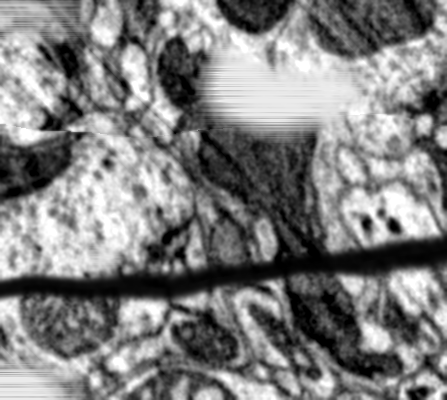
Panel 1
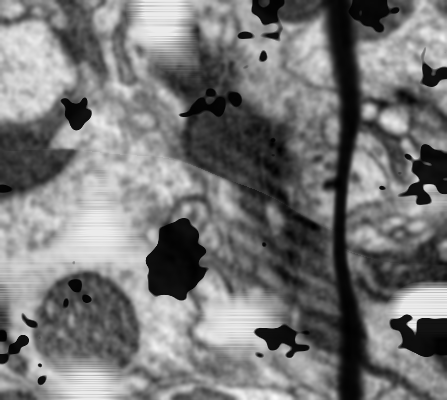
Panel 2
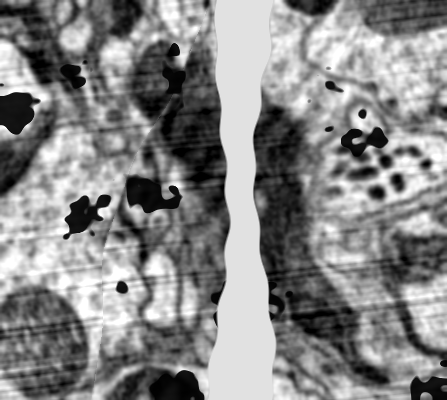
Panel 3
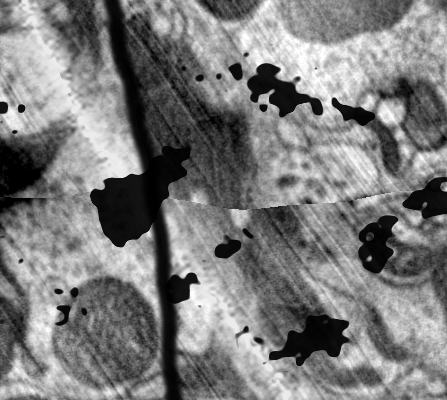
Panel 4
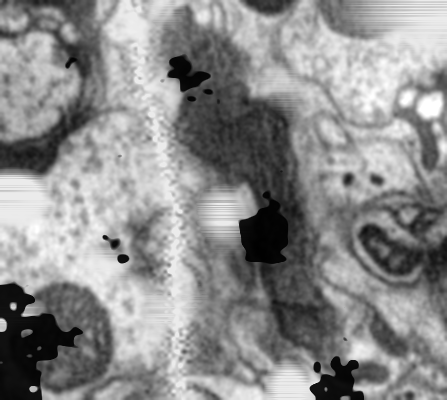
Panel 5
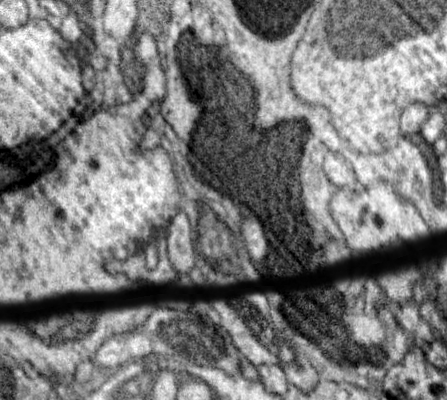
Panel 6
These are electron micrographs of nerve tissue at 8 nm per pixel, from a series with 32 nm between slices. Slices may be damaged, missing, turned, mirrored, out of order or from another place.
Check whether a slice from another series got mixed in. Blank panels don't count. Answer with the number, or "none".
none

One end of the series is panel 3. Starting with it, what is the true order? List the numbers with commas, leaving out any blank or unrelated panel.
3, 2, 4, 5, 1, 6

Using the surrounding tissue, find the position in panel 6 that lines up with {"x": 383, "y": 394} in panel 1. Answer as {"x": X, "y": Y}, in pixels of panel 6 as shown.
{"x": 368, "y": 387}

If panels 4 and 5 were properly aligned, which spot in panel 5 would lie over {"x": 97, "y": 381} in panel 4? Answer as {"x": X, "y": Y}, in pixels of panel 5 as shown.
{"x": 55, "y": 386}

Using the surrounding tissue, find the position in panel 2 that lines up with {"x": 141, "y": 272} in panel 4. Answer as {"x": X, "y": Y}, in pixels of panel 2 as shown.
{"x": 121, "y": 266}

